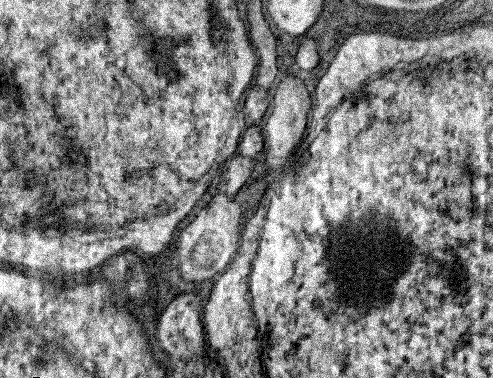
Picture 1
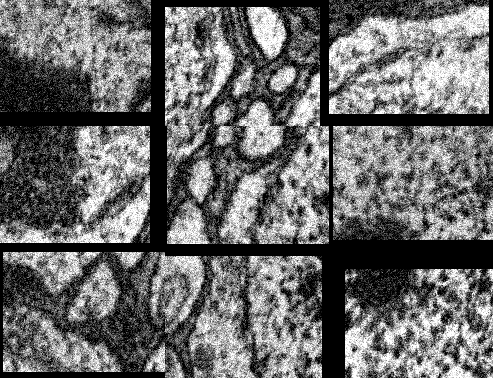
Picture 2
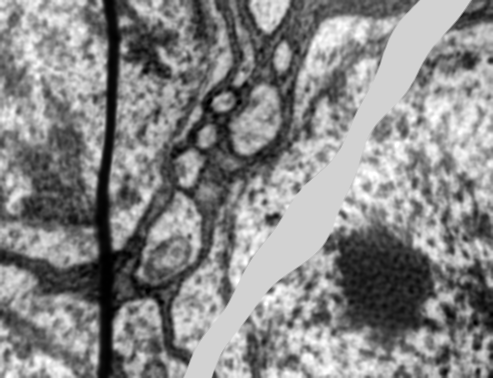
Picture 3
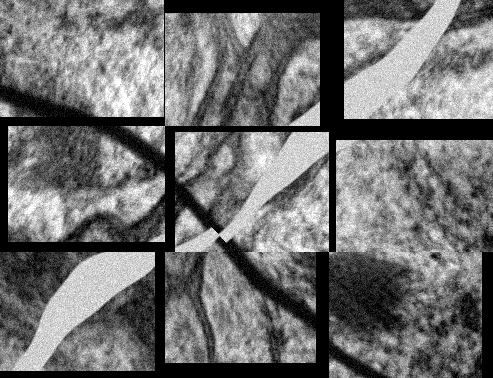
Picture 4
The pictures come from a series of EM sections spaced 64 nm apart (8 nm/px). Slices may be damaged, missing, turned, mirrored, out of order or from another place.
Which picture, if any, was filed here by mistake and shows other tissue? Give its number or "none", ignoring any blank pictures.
none

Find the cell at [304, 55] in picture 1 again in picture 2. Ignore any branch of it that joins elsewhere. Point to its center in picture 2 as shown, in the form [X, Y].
[284, 77]

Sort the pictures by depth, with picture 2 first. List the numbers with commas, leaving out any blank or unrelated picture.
2, 4, 3, 1

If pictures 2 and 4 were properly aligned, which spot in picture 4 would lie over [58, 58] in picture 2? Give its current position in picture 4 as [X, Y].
[55, 69]

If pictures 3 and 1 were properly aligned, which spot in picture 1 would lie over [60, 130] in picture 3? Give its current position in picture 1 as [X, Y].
[69, 150]

